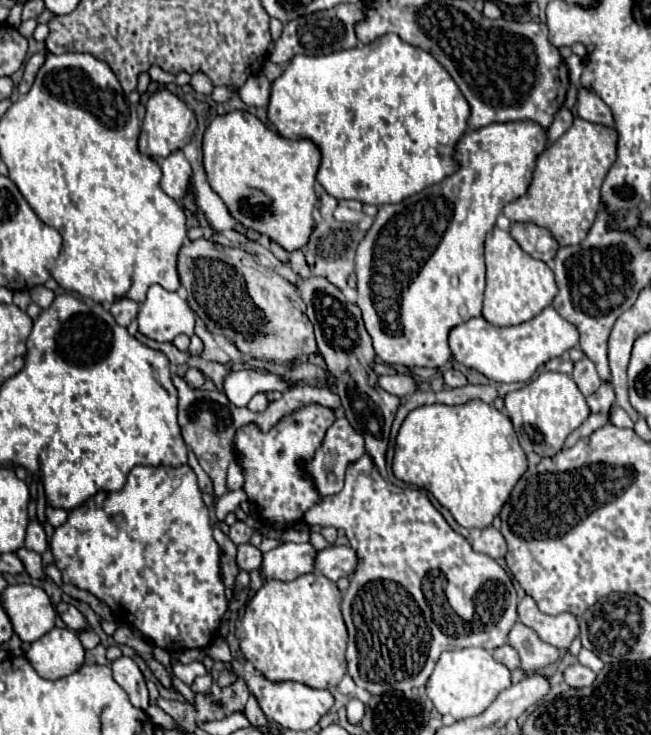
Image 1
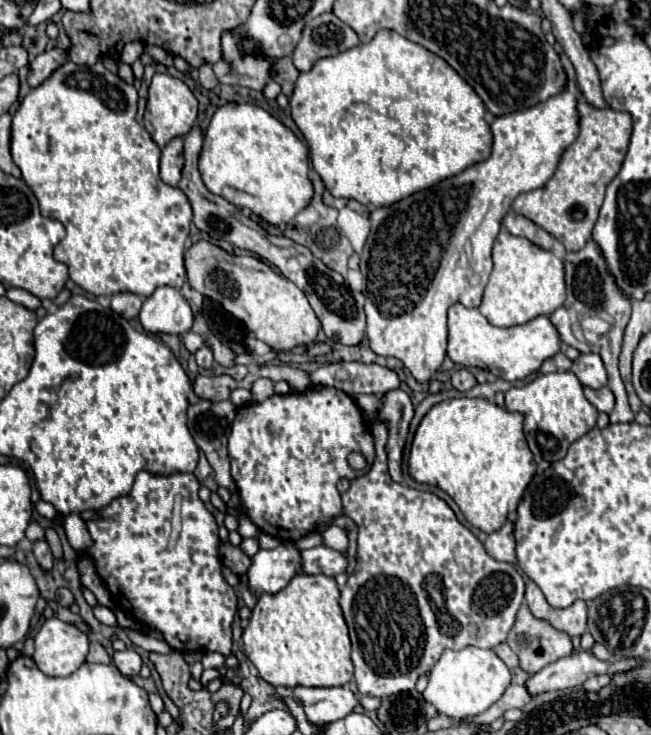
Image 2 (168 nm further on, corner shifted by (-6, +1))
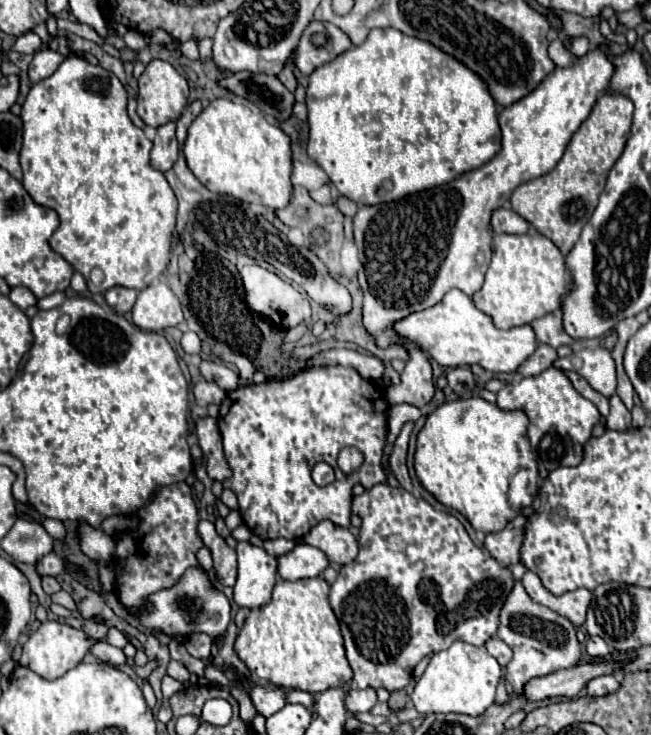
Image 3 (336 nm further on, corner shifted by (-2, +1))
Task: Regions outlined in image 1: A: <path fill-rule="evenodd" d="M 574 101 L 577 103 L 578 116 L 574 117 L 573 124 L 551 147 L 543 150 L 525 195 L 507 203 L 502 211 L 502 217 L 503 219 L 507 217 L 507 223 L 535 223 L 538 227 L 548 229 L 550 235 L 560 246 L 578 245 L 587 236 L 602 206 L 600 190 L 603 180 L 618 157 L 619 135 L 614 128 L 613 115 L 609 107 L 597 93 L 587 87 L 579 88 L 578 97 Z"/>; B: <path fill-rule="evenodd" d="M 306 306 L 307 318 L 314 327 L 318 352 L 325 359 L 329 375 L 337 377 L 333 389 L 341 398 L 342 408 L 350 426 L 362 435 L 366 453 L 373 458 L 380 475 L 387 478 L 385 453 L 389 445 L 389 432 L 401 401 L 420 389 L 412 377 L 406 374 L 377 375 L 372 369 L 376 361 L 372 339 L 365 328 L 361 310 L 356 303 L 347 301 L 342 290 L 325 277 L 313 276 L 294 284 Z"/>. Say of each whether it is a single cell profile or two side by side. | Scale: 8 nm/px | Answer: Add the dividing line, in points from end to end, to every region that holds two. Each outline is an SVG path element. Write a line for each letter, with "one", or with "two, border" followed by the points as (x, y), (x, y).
A: two, border (578, 116), (591, 122), (598, 122), (602, 125), (613, 127)
B: two, border (378, 375), (376, 382), (383, 389), (395, 394), (401, 400)

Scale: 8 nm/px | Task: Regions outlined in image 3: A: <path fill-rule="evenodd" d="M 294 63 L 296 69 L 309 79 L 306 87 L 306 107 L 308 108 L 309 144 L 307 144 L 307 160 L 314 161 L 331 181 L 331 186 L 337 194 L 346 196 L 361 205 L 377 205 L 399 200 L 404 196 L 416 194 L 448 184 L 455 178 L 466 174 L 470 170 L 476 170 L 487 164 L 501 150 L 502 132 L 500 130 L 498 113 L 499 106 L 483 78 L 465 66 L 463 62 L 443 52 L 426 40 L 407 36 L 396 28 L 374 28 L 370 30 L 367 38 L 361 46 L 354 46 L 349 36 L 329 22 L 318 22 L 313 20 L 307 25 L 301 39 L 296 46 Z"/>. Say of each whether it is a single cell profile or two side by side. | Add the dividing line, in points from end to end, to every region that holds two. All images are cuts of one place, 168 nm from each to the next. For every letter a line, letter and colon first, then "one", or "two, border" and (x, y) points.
A: two, border (354, 46), (319, 66), (308, 77)

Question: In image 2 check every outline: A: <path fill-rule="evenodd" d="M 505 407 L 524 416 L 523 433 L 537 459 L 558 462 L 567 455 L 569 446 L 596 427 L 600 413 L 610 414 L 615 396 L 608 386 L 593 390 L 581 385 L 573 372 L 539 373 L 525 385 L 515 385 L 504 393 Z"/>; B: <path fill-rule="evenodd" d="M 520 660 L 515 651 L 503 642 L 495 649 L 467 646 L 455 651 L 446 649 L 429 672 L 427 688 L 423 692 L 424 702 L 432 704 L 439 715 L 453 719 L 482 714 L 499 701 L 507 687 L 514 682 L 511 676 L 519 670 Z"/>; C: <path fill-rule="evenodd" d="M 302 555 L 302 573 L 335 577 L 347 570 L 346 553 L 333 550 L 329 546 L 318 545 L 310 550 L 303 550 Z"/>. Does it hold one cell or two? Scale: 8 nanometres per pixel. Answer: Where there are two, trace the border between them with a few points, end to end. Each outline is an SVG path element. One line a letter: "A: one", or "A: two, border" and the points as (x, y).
A: two, border (584, 387), (584, 397), (600, 412)
B: two, border (494, 649), (494, 653), (513, 672)
C: one

